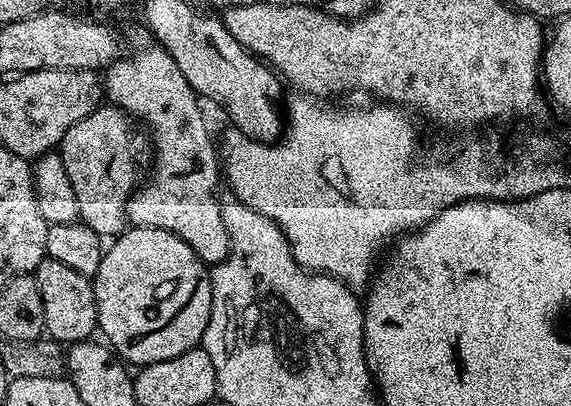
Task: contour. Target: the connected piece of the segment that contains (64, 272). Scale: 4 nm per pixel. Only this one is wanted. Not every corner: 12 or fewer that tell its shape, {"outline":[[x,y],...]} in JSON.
{"outline":[[44,257],[33,276],[48,338],[96,336],[92,278]]}

